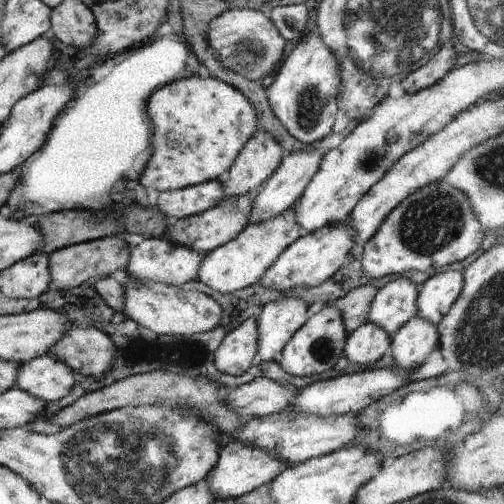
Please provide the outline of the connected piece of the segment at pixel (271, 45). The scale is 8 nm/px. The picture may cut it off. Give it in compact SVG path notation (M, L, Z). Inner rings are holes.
M232 8L214 17L208 24L206 40L225 67L251 81L262 81L282 60L285 40L271 19L263 12Z

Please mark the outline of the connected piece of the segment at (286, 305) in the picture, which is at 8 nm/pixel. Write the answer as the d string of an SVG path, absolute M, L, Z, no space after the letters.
M279 295L276 302L268 302L257 316L257 361L276 360L305 322L310 305L299 297Z

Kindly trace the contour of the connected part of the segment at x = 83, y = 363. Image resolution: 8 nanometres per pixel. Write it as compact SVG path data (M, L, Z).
M74 325L50 348L48 355L66 362L84 377L99 377L112 368L112 354L116 354L112 346L114 342L102 330Z

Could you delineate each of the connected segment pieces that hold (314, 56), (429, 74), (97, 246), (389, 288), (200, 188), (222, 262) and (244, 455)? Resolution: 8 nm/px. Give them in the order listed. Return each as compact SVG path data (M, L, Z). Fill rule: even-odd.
M308 31L280 67L267 88L269 105L274 116L292 138L306 144L319 143L330 135L336 114L340 110L336 96L340 94L342 78L336 56L324 44L318 32Z
M446 44L426 64L401 80L402 88L408 94L416 94L420 90L434 86L453 69L456 60L458 56L454 47L452 44Z
M116 235L66 246L48 255L51 287L66 291L68 288L74 288L86 282L91 283L102 277L110 277L118 269L127 270L128 262L130 262L128 244Z
M404 276L392 280L372 300L368 321L376 324L392 337L396 331L417 315L419 289L416 284Z
M210 180L184 189L161 192L155 208L168 218L183 219L202 214L226 198L222 183L223 180Z
M288 208L286 212L258 224L249 223L236 238L205 255L198 268L198 280L222 294L252 286L259 282L288 246L305 234L308 232L296 222L294 208Z
M232 437L228 444L221 447L220 458L216 466L206 476L208 488L214 494L215 499L238 498L259 486L269 485L277 474L282 474L289 466L288 462L280 460L276 454L270 454L268 450L256 448L252 444L248 446L248 444L240 442L238 438Z

